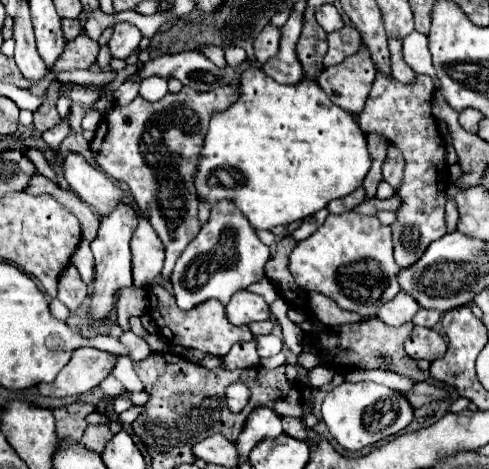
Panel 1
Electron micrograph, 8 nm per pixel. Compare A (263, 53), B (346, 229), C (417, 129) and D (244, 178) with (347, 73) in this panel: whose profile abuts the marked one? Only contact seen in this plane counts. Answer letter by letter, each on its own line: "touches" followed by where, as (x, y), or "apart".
A: apart
B: apart
C: touches (367, 96)
D: touches (332, 101)

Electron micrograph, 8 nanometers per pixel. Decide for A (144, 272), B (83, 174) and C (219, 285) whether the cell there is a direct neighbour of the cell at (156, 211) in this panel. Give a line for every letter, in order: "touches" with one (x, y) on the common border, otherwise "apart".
A: touches (156, 234)
B: touches (107, 174)
C: touches (183, 251)

